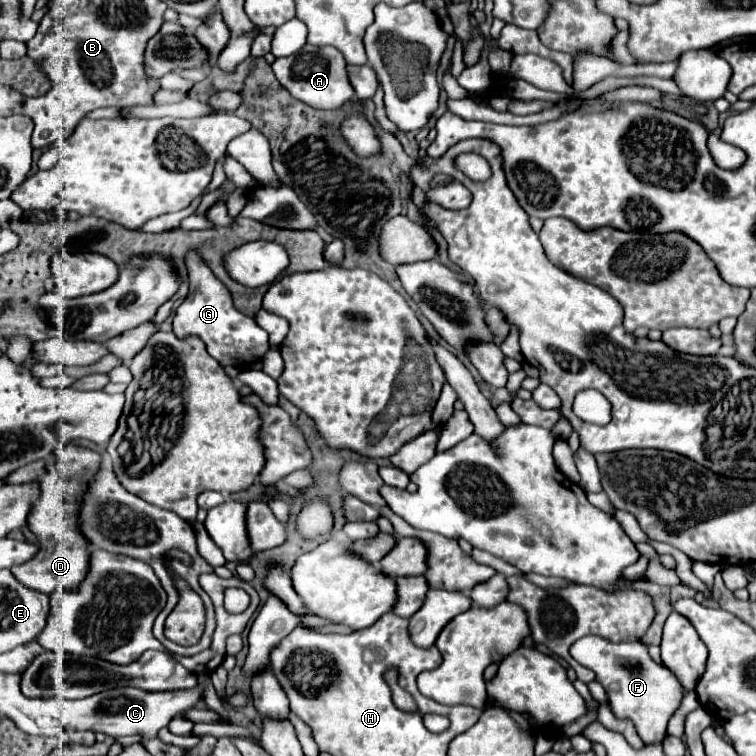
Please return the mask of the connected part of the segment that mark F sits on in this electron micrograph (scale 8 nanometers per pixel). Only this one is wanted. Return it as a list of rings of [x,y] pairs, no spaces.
[[[582,637],[570,647],[570,655],[596,673],[596,681],[604,685],[608,705],[618,719],[630,719],[646,745],[662,743],[670,717],[682,703],[684,687],[678,677],[664,665],[656,663],[644,643],[610,643],[602,637]]]

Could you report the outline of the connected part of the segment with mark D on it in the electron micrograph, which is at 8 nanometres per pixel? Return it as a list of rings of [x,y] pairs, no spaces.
[[[60,445],[54,451],[54,461],[46,469],[46,475],[36,479],[42,493],[38,495],[38,501],[34,501],[34,509],[28,517],[28,529],[38,537],[38,553],[30,561],[10,569],[22,585],[52,595],[62,587],[78,589],[86,579],[90,541],[80,531],[80,509],[88,489],[88,479],[98,473],[100,465],[102,455],[88,447]]]

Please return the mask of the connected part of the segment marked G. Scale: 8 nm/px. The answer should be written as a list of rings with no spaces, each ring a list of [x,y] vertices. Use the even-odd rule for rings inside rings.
[[[186,253],[186,269],[188,269],[188,283],[190,293],[184,303],[174,313],[174,333],[178,337],[184,335],[198,335],[204,343],[208,353],[220,365],[234,365],[234,367],[248,367],[248,363],[256,363],[268,351],[268,333],[258,327],[258,323],[246,315],[242,315],[234,305],[230,291],[222,285],[220,279],[206,269],[206,263],[198,253]]]

